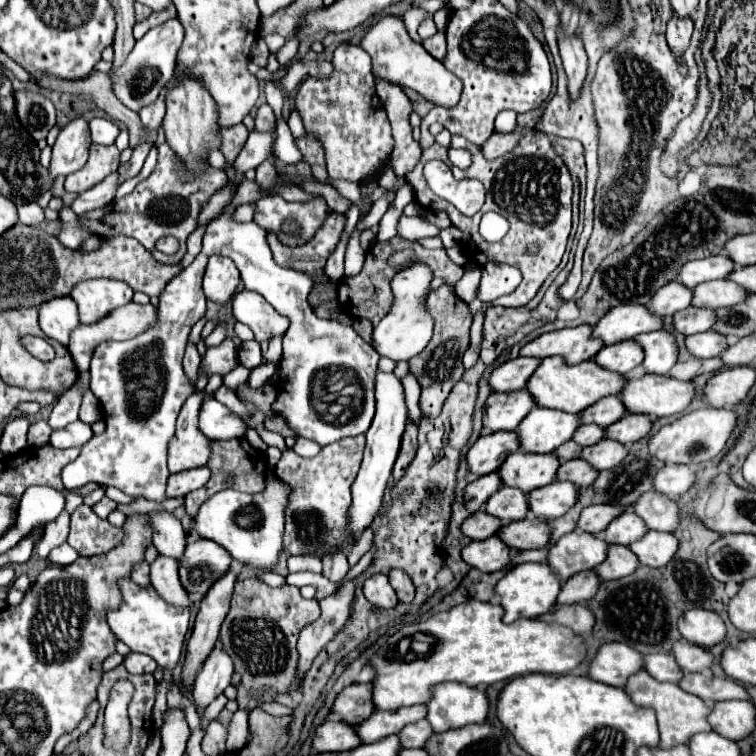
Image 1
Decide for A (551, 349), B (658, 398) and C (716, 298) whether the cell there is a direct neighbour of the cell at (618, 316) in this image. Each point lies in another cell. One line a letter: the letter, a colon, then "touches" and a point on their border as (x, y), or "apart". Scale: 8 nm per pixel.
A: touches (596, 337)
B: apart
C: apart

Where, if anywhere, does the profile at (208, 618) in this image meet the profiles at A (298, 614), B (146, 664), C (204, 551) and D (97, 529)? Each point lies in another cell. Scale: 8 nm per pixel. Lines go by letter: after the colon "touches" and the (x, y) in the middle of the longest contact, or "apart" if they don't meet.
A: touches (228, 609)
B: apart
C: touches (215, 582)
D: apart

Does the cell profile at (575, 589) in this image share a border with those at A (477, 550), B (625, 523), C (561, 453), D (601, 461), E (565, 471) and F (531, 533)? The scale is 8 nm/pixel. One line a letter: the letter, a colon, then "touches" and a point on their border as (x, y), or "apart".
A: apart
B: apart
C: apart
D: apart
E: apart
F: apart

